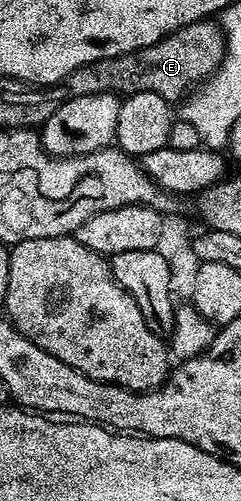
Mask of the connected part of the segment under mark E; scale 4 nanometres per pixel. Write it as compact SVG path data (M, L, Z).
M213 18L197 20L193 24L175 30L170 36L163 37L159 42L155 42L143 50L135 50L115 58L100 60L75 70L64 81L63 87L57 86L52 89L54 101L60 102L66 99L67 93L69 96L86 96L100 92L118 94L154 92L164 100L177 102L190 89L200 85L202 81L213 75L220 67L224 54L224 30L221 29L218 21Z

